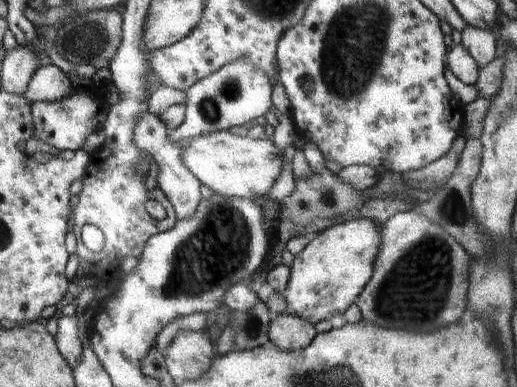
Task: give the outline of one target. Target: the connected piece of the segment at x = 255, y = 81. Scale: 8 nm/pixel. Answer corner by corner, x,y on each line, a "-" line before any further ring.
248,61
227,63
222,69
200,79
186,92
184,125
171,133
174,141
192,139
207,133
228,130
234,125
244,125
251,119
266,115
272,109
272,82
260,67
252,67

